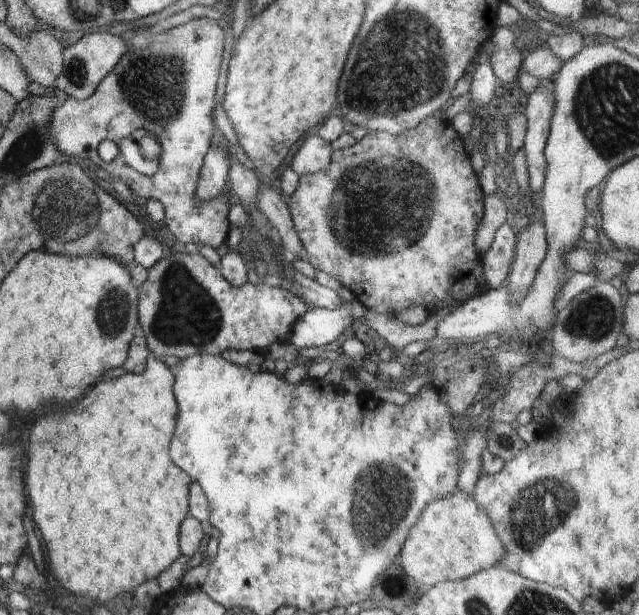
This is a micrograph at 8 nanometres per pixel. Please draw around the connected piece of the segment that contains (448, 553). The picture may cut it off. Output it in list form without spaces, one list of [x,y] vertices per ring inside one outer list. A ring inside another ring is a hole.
[[[461,490],[429,502],[403,542],[396,564],[419,587],[428,588],[443,581],[460,581],[473,574],[499,567],[507,556],[487,512],[475,504],[472,493]],[[505,554],[505,556],[503,556]]]

